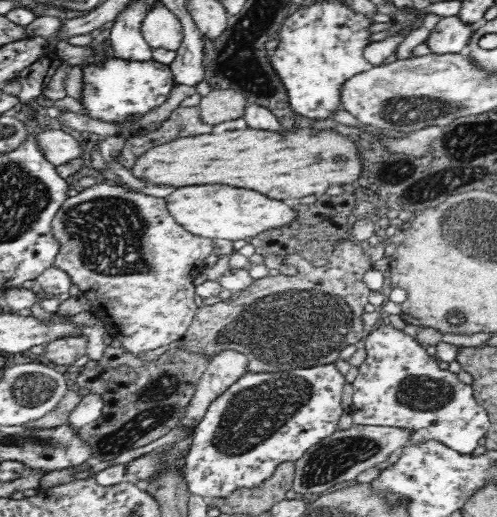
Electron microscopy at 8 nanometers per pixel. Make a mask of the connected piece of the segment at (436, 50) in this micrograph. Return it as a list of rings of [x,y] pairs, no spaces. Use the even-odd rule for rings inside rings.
[[[456,16],[443,17],[424,43],[431,54],[457,54],[466,51],[471,35],[471,24],[464,24]]]

